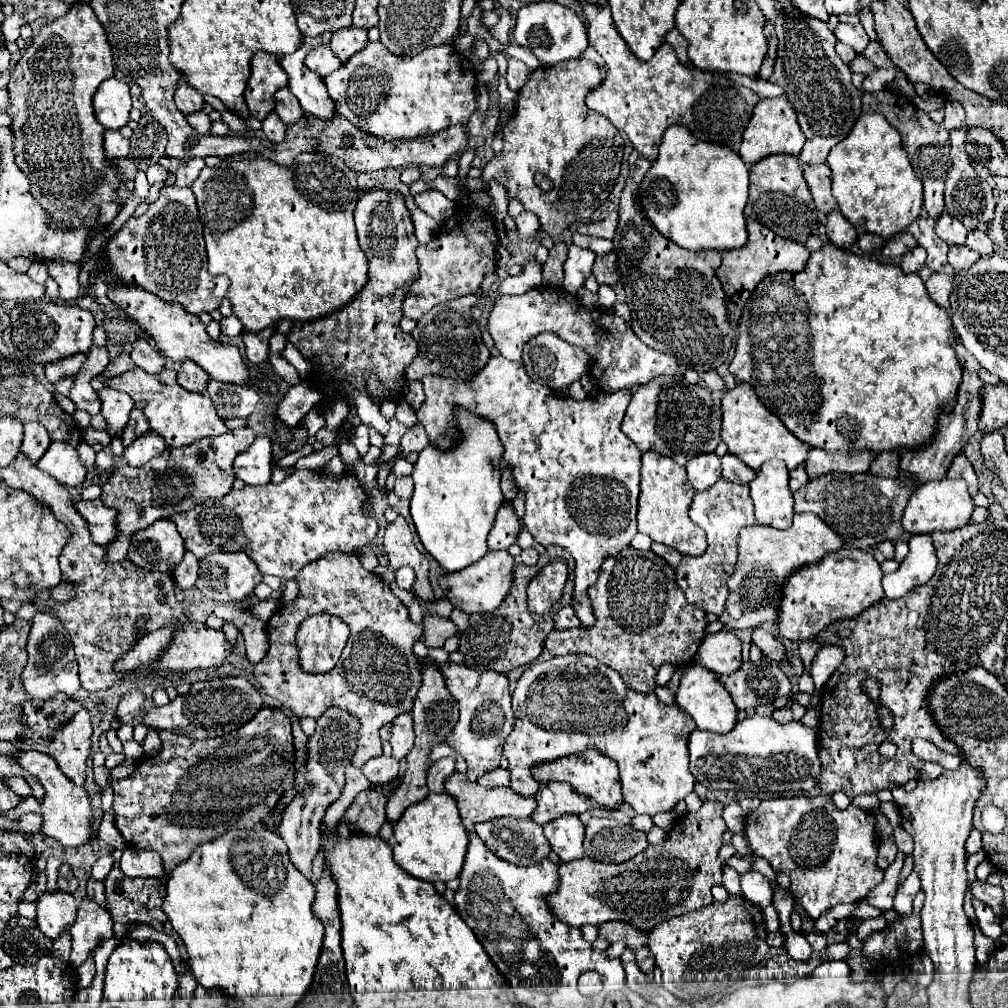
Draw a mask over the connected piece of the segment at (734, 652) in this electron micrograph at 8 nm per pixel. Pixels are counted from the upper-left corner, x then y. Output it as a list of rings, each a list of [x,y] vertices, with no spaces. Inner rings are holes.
[[[728,630],[710,634],[700,644],[696,652],[696,662],[704,668],[710,668],[716,676],[732,674],[742,666],[742,642]]]

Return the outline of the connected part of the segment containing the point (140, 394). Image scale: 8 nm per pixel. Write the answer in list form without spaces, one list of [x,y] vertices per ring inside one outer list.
[[[140,368],[116,375],[104,382],[104,385],[126,392],[134,400],[136,408],[142,408],[146,414],[150,428],[158,432],[168,446],[186,446],[204,436],[224,434],[226,426],[218,412],[214,412],[214,404],[210,396],[196,394],[184,390],[176,384],[176,370],[162,370],[158,374],[146,374]]]

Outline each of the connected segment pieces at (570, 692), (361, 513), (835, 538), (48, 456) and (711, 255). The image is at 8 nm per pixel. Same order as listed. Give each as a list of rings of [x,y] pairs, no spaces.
[[[562,656],[544,662],[534,662],[518,678],[516,690],[512,694],[512,708],[516,714],[516,724],[512,734],[506,738],[504,758],[510,770],[510,788],[522,796],[536,796],[538,782],[534,782],[532,770],[538,764],[558,760],[562,756],[578,754],[588,748],[602,752],[618,762],[622,778],[624,800],[638,812],[656,816],[660,812],[670,812],[678,800],[694,788],[694,776],[688,768],[688,736],[696,728],[694,720],[674,706],[662,704],[656,694],[642,696],[640,692],[626,690],[620,704],[620,676],[612,668],[594,660],[592,656]]]
[[[296,470],[278,486],[244,486],[242,490],[228,492],[222,500],[206,500],[206,504],[198,504],[198,508],[192,508],[190,512],[178,512],[172,520],[186,542],[186,550],[194,552],[198,560],[214,552],[246,552],[264,574],[292,580],[308,562],[318,560],[328,552],[352,554],[372,542],[378,532],[378,522],[372,510],[364,510],[364,504],[366,492],[352,474],[322,476],[320,470]]]
[[[794,514],[794,522],[788,530],[776,530],[766,526],[746,526],[738,538],[738,562],[736,572],[728,580],[728,600],[720,614],[720,622],[728,630],[756,628],[764,622],[774,622],[778,604],[782,598],[782,582],[796,568],[818,562],[824,554],[842,546],[840,536],[826,526],[814,514]]]
[[[52,442],[50,450],[44,452],[36,464],[40,470],[54,476],[62,486],[76,488],[86,480],[86,470],[80,464],[76,448],[62,442]]]
[[[638,158],[630,170],[626,188],[618,204],[618,228],[614,234],[614,250],[618,254],[618,270],[628,294],[628,308],[632,312],[632,330],[648,346],[678,358],[682,370],[692,368],[706,372],[718,368],[730,352],[734,330],[726,316],[724,292],[714,270],[722,256],[718,250],[690,252],[666,240],[650,220],[646,220],[640,184],[652,162]]]

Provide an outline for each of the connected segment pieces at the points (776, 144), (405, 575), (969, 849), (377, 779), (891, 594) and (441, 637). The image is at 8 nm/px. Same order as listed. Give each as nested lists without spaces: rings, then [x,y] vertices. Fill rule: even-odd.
[[[786,96],[780,98],[770,98],[770,100],[760,100],[754,108],[754,114],[748,122],[748,128],[744,130],[744,138],[742,138],[742,146],[740,146],[740,156],[742,160],[752,166],[754,162],[772,156],[772,154],[790,154],[790,156],[798,156],[802,146],[804,146],[804,136],[802,130],[798,126],[796,120],[796,112],[792,108],[792,104],[786,100]]]
[[[402,566],[400,570],[396,570],[396,582],[398,582],[400,588],[404,588],[404,590],[412,590],[414,580],[416,580],[416,572],[410,570],[410,566]]]
[[[973,828],[971,830],[965,848],[968,855],[974,854],[974,852],[978,852],[982,848],[982,844],[980,844],[980,832],[977,829]]]
[[[378,756],[368,760],[362,766],[362,774],[376,786],[376,784],[386,784],[388,780],[396,778],[400,772],[400,764],[392,760],[390,756]]]
[[[918,534],[908,538],[910,554],[904,558],[894,574],[882,578],[886,598],[902,598],[912,588],[926,584],[936,572],[936,550],[930,534]]]
[[[426,616],[424,620],[424,634],[422,634],[422,642],[428,646],[428,648],[438,648],[446,642],[446,638],[454,636],[458,630],[456,626],[446,620],[446,618],[436,618],[436,616]]]

